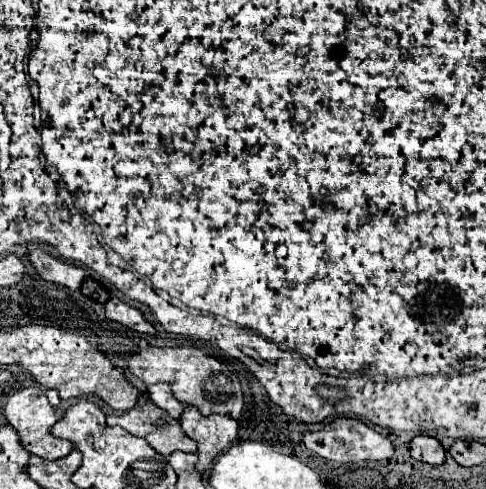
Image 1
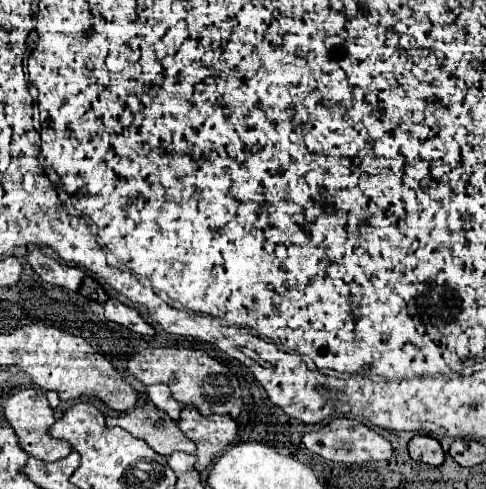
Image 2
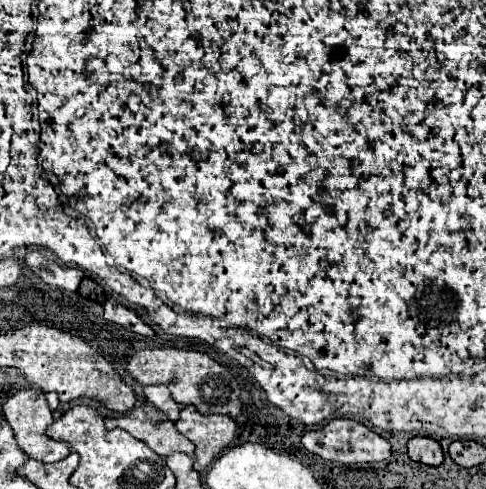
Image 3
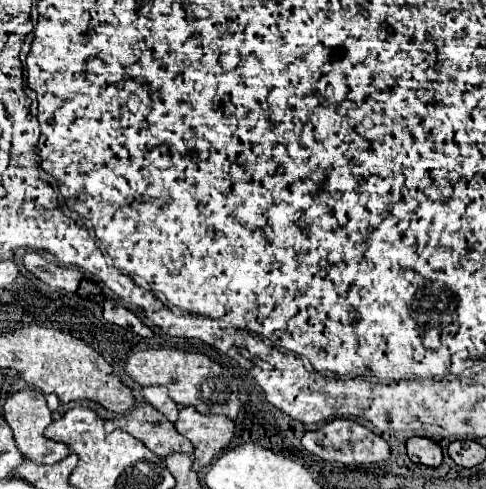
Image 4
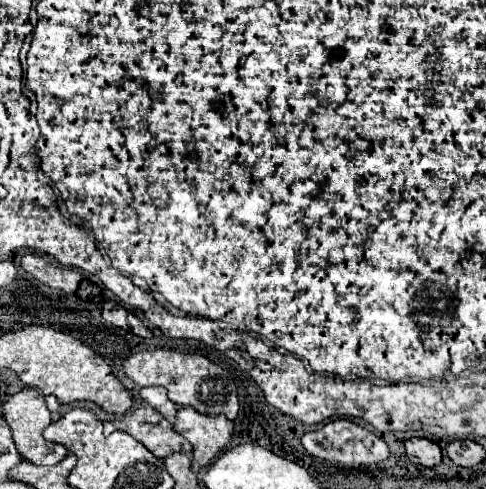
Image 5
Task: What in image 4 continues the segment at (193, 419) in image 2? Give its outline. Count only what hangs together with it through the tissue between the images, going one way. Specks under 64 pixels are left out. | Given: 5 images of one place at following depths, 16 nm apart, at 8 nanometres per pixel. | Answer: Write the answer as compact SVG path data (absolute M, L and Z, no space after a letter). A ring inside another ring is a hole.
M192 406L180 408L174 428L194 444L192 470L200 472L230 444L234 422L226 416L204 416Z

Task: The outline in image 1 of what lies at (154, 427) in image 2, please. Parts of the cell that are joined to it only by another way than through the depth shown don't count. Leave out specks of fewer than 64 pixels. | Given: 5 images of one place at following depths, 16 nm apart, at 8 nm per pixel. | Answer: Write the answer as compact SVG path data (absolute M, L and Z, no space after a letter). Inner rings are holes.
M146 402L144 406L136 406L128 412L112 412L106 416L108 426L122 426L132 436L144 438L158 454L170 456L176 450L194 454L196 442L188 440L184 432L180 432L178 420L172 420L162 408Z

